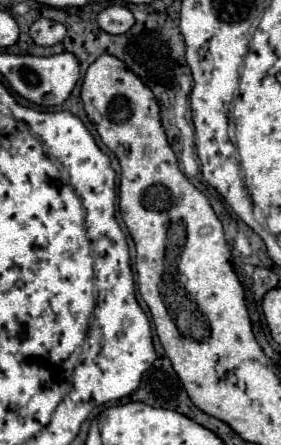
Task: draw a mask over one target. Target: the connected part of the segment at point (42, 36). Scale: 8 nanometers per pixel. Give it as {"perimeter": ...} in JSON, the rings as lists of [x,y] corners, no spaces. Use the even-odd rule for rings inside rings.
{"perimeter":[[[37,20],[37,22],[31,24],[29,34],[31,34],[33,42],[39,44],[39,46],[55,46],[55,44],[59,44],[65,38],[67,30],[59,22],[53,22],[53,20]]]}

